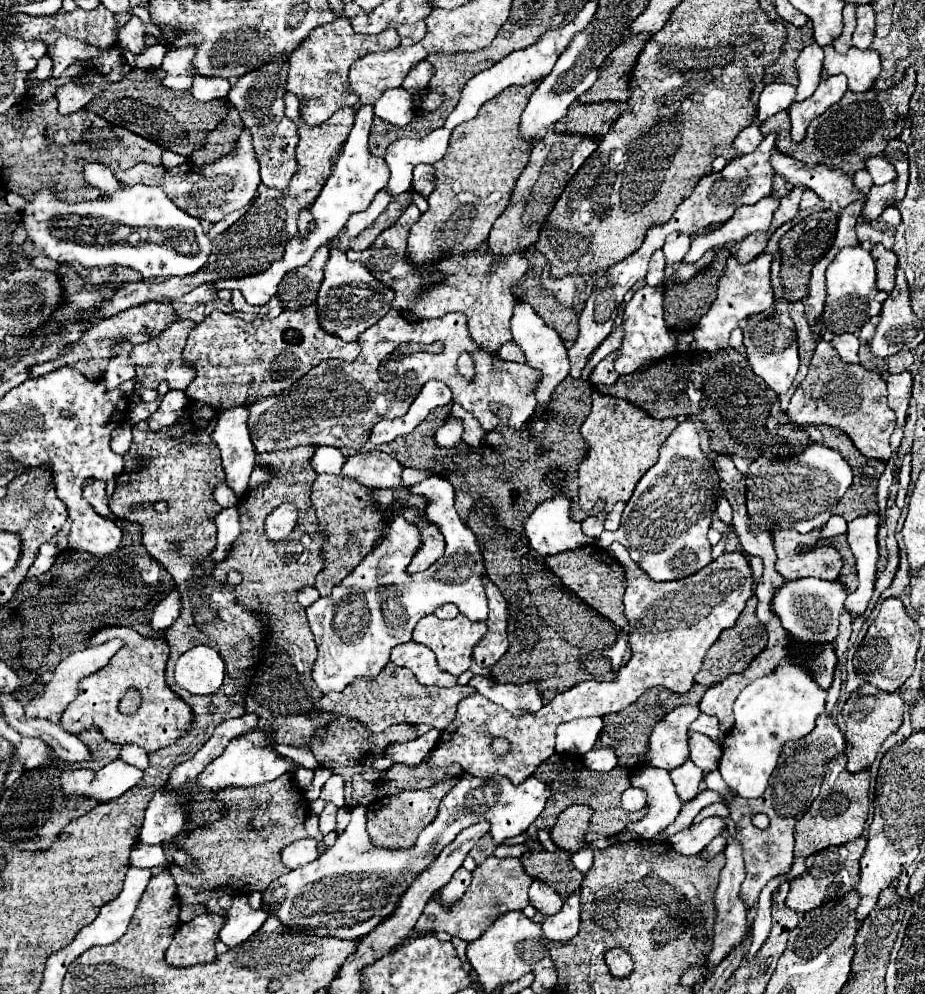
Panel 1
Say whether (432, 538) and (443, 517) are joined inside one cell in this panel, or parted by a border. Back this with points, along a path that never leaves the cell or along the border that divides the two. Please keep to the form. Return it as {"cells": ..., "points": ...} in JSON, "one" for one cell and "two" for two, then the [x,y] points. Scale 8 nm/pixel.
{"cells":"two","points":[[415,574],[429,569],[442,557],[445,551],[443,532],[436,527],[436,524],[429,524]]}

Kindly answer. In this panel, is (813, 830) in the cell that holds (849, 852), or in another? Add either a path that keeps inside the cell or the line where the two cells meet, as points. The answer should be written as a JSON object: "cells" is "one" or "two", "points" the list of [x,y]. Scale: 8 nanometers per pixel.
{"cells":"two","points":[[790,881],[800,877],[805,871],[806,857],[836,845],[849,843],[861,837]]}

